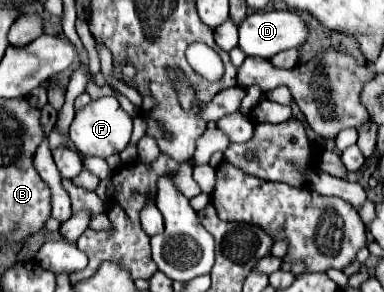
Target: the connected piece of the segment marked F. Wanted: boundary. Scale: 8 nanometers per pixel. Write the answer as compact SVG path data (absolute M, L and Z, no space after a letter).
M109 95L109 97L99 97L89 105L81 107L79 111L75 111L75 119L69 125L69 137L81 153L107 159L109 155L121 153L127 147L131 139L131 129L133 129L131 117L121 109L117 97Z

